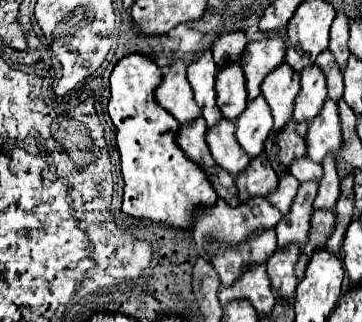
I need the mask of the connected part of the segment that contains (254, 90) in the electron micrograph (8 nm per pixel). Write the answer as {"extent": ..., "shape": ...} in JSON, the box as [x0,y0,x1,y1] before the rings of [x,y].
{"extent":[241,38,285,98],"shape":[[[269,38],[259,42],[249,42],[241,54],[241,68],[247,80],[249,98],[257,98],[261,94],[263,78],[281,66],[285,54],[285,44],[281,38]]]}

